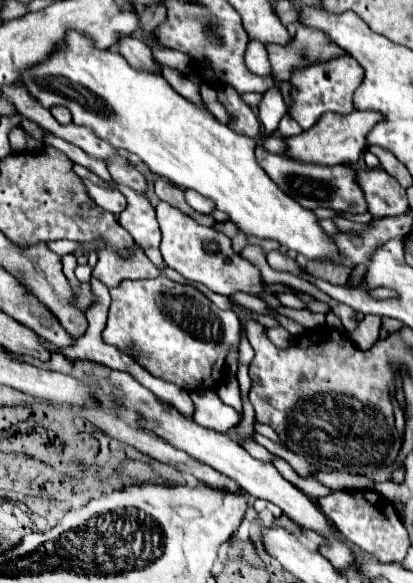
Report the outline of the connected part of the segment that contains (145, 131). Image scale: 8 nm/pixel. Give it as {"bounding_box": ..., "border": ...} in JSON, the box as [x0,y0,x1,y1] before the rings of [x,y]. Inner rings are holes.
{"bounding_box":[22,31,340,263],"border":[[[68,31],[66,43],[48,61],[32,67],[28,73],[24,71],[22,81],[42,107],[68,107],[76,125],[92,129],[100,139],[108,141],[116,149],[128,149],[130,153],[138,155],[150,167],[152,173],[168,179],[170,183],[182,189],[194,189],[200,195],[212,199],[216,209],[224,211],[244,235],[252,235],[258,239],[274,239],[282,247],[292,249],[304,255],[306,259],[326,259],[340,263],[340,251],[334,239],[326,235],[326,231],[320,227],[314,211],[304,209],[296,199],[290,199],[256,163],[254,141],[244,135],[236,135],[226,125],[218,123],[214,115],[186,101],[166,83],[164,77],[146,71],[136,71],[126,63],[126,59],[118,51],[96,49],[92,41],[88,41],[88,37],[82,37],[76,31]]]}

